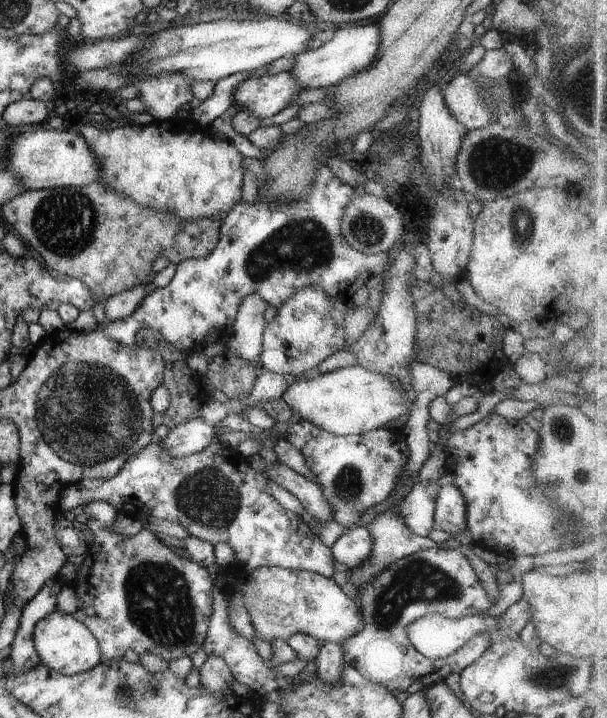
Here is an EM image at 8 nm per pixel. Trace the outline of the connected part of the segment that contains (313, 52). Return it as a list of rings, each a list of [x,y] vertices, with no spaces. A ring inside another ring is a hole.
[[[364,24],[363,26],[352,26],[335,31],[333,38],[324,44],[316,43],[314,47],[304,49],[297,55],[294,55],[294,64],[289,73],[298,81],[298,84],[304,88],[328,88],[335,85],[347,76],[356,74],[364,70],[377,57],[380,46],[380,29],[376,24]]]

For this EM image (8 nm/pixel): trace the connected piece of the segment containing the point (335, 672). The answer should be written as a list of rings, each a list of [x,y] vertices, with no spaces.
[[[347,640],[340,642],[328,641],[321,644],[315,658],[317,666],[315,674],[328,685],[334,685],[341,680],[342,672],[347,660],[344,658],[344,645]]]

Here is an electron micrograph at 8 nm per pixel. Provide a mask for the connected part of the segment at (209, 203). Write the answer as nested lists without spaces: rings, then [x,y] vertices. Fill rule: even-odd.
[[[173,118],[164,122],[154,121],[148,126],[140,126],[136,124],[127,123],[121,128],[116,128],[114,130],[96,130],[92,126],[82,126],[79,132],[80,135],[84,137],[84,140],[88,143],[88,146],[91,148],[91,151],[94,153],[94,156],[97,158],[99,164],[99,180],[102,184],[106,185],[112,190],[115,190],[120,197],[125,199],[130,199],[131,201],[137,202],[140,206],[145,206],[164,214],[170,213],[183,221],[197,221],[200,219],[222,219],[226,218],[230,211],[239,203],[242,198],[242,177],[243,177],[243,160],[245,157],[236,149],[234,144],[227,140],[224,137],[218,136],[214,137],[211,132],[203,128],[201,125],[194,123],[189,118]]]

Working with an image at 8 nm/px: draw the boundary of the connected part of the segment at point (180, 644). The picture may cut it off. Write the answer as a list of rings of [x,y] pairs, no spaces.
[[[92,501],[84,506],[83,512],[88,514],[88,521],[86,522],[85,527],[92,530],[94,540],[92,540],[92,542],[88,545],[88,548],[84,553],[84,560],[82,560],[82,563],[76,568],[77,574],[75,579],[69,583],[69,585],[71,585],[72,588],[74,588],[74,590],[78,593],[77,597],[79,600],[78,610],[75,610],[72,616],[78,622],[81,622],[84,626],[86,626],[86,628],[88,628],[88,630],[90,630],[90,632],[94,635],[94,638],[98,640],[99,649],[101,652],[99,664],[120,660],[124,658],[124,654],[126,654],[128,650],[132,650],[132,652],[136,652],[138,655],[142,653],[154,653],[156,656],[162,657],[168,662],[184,656],[192,657],[196,651],[200,650],[203,642],[206,640],[207,630],[209,629],[209,620],[213,611],[213,590],[216,587],[216,584],[213,583],[207,568],[193,562],[191,557],[185,552],[181,552],[173,547],[165,546],[153,532],[150,532],[145,528],[132,536],[117,533],[113,529],[113,524],[116,521],[118,511],[112,506],[112,504],[108,504],[104,501]]]

